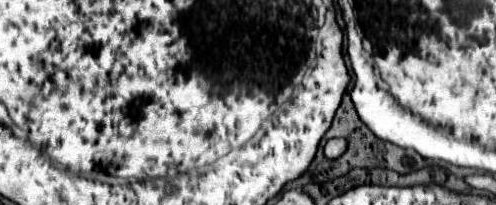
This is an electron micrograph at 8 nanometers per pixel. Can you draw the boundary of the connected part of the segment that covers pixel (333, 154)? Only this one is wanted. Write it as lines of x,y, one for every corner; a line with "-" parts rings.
330,139
330,141
324,145
324,155
326,155
328,159
340,157
344,151
346,151
346,141
344,141
344,139

